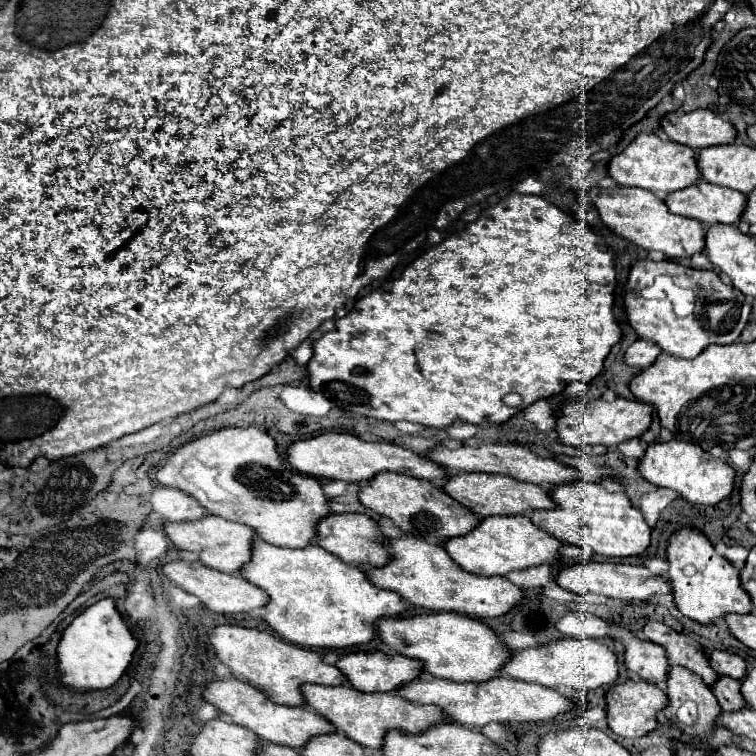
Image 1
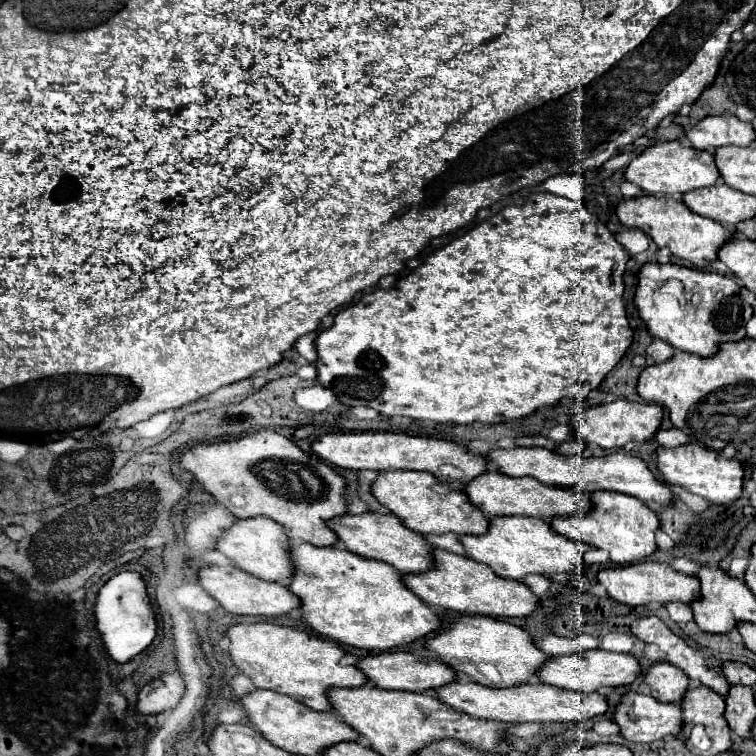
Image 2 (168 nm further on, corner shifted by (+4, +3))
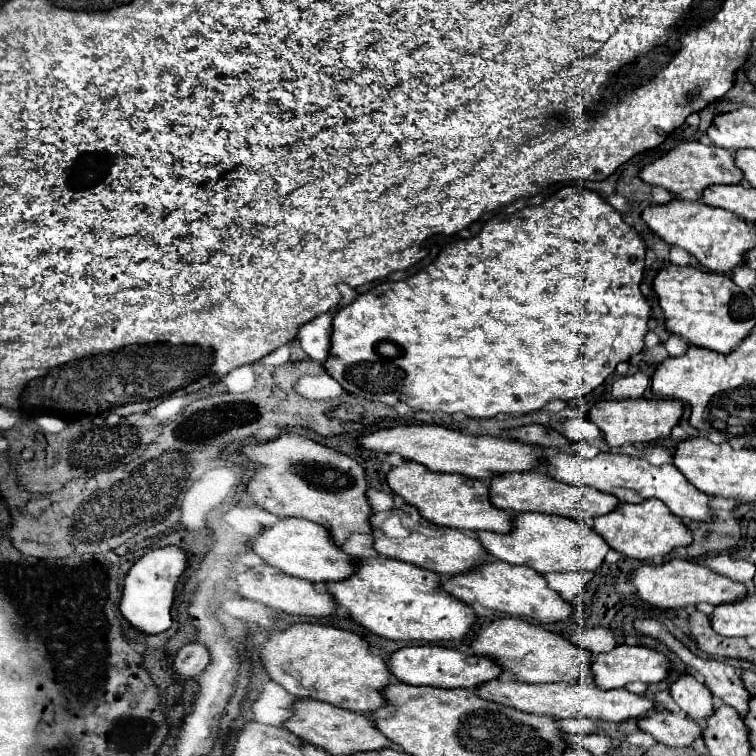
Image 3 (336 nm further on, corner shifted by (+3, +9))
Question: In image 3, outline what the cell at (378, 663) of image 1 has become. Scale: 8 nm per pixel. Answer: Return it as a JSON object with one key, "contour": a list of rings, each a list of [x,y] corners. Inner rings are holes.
{"contour":[[[414,645],[414,647],[404,647],[394,651],[388,657],[388,669],[390,673],[400,679],[402,683],[408,685],[430,685],[430,687],[446,687],[446,689],[454,689],[454,687],[464,687],[464,689],[472,689],[476,685],[482,685],[486,681],[496,679],[502,669],[488,661],[486,657],[476,657],[472,655],[466,657],[460,651],[454,649],[446,649],[446,647],[438,647],[438,645]]]}

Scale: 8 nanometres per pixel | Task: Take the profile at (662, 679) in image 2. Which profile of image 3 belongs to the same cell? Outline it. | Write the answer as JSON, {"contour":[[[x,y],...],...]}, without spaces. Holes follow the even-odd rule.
{"contour":[[[682,673],[676,681],[672,681],[670,695],[674,697],[676,705],[684,713],[688,713],[694,721],[698,721],[700,725],[708,717],[708,713],[712,713],[712,709],[714,709],[712,693],[692,673]]]}

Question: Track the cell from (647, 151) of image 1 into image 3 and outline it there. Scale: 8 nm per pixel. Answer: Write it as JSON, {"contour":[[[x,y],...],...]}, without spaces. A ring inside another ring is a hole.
{"contour":[[[684,141],[678,147],[674,147],[670,153],[666,153],[660,159],[642,167],[640,179],[650,183],[650,185],[664,187],[674,195],[680,195],[686,189],[694,189],[694,191],[700,193],[702,189],[706,189],[710,185],[716,185],[716,183],[728,183],[728,185],[730,183],[740,183],[742,173],[734,165],[732,151],[720,149],[720,147],[714,147],[714,145],[704,145],[700,141]]]}

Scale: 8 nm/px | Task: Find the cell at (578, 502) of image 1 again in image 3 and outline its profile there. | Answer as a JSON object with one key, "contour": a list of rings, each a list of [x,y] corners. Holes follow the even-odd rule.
{"contour":[[[646,499],[642,503],[620,503],[608,515],[596,517],[592,527],[604,541],[620,551],[626,557],[634,559],[652,559],[656,555],[668,555],[674,547],[686,547],[692,543],[692,533],[686,529],[680,517],[674,517],[672,511],[656,499]]]}

